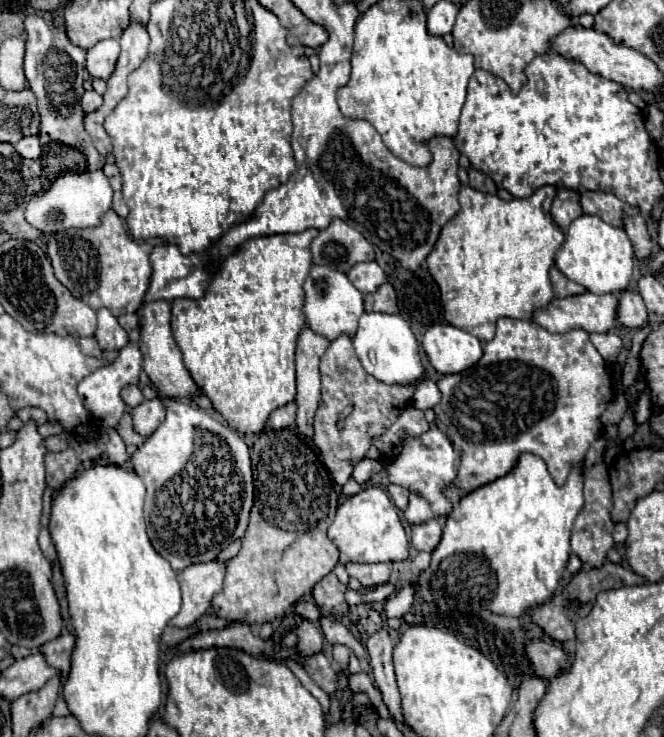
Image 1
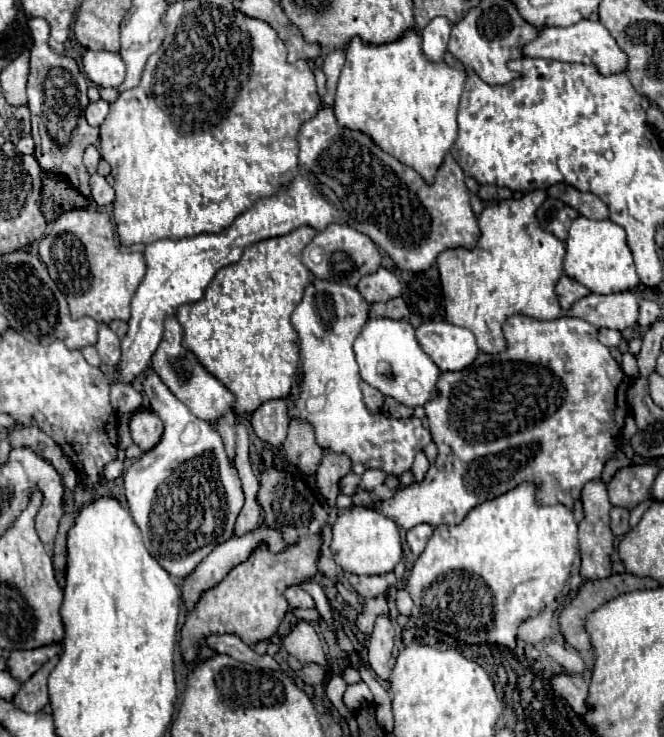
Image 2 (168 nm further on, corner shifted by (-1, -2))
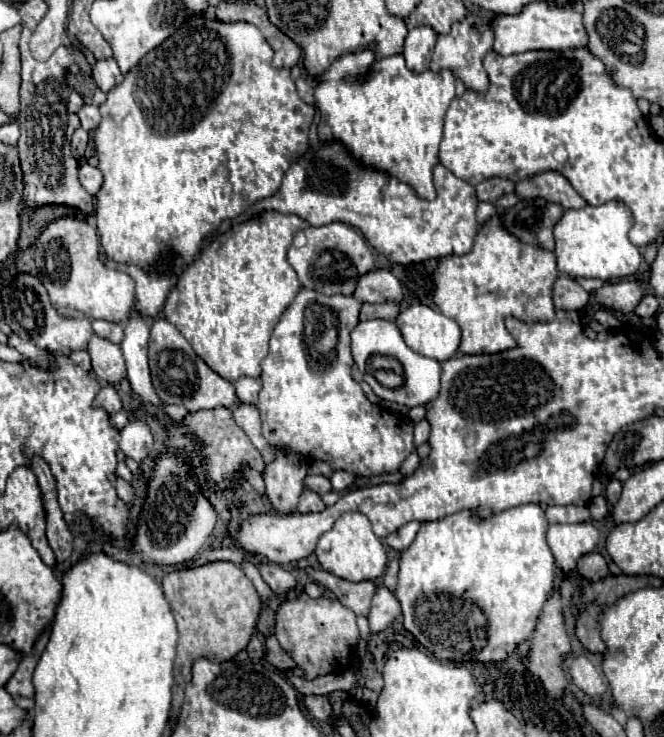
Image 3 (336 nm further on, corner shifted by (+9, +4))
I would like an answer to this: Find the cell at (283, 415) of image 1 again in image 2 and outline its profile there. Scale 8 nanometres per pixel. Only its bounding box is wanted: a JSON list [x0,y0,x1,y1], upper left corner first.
[251,400,289,446]

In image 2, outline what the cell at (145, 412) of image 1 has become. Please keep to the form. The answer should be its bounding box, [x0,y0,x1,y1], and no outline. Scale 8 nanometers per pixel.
[129,412,163,450]

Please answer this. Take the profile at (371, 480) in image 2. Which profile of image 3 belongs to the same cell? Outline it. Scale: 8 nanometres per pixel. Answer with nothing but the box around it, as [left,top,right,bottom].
[331,470,355,492]

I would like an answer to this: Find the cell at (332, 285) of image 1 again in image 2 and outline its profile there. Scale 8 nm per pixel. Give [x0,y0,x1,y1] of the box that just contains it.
[285,280,431,476]

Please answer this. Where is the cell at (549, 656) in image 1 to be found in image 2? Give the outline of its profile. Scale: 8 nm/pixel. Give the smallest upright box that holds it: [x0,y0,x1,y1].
[553,674,589,716]

